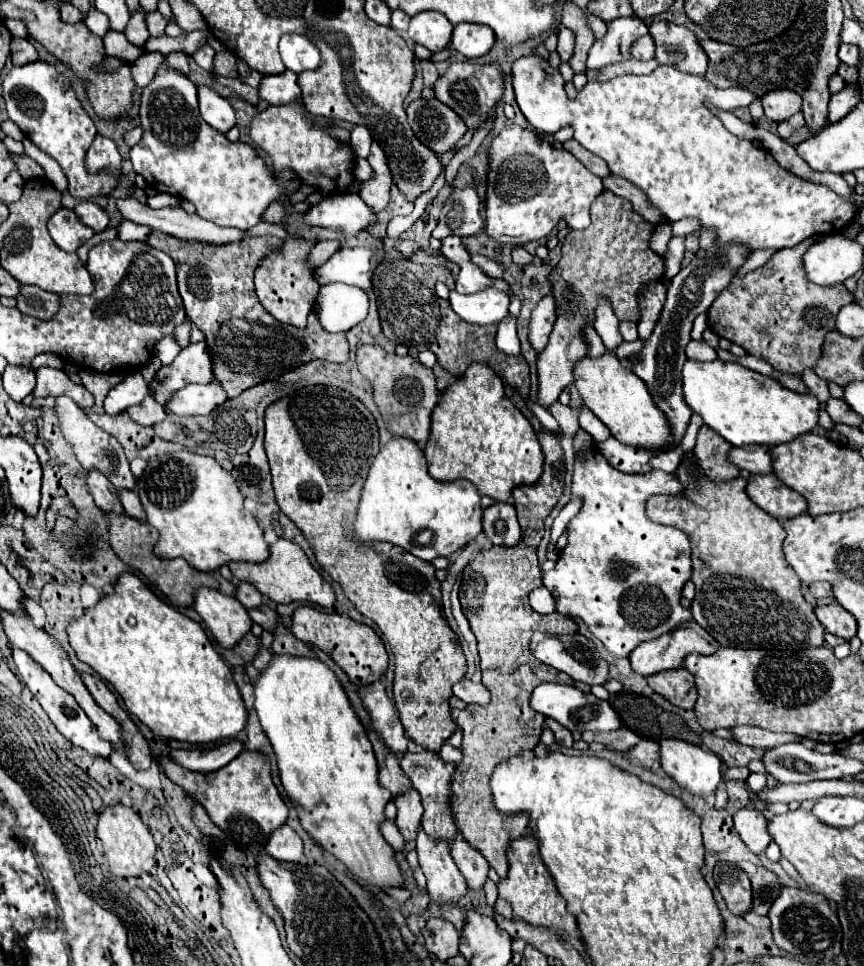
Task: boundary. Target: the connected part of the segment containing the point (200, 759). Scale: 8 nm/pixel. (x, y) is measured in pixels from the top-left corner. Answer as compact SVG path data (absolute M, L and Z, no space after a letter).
M234 739L234 741L228 741L228 743L218 745L218 747L178 749L172 753L172 759L186 769L210 773L210 771L216 771L216 769L228 765L242 749L244 749L244 745Z

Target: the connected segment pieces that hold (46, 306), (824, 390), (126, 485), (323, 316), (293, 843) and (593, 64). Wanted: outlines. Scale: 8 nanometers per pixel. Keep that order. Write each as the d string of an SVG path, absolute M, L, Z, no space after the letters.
M22 285L16 301L20 311L24 311L26 315L34 315L36 319L50 319L58 311L58 295L36 285Z
M806 369L806 371L802 373L802 379L804 379L804 383L808 385L808 389L812 391L812 395L816 395L816 397L820 399L820 403L824 405L824 403L828 401L828 397L830 397L830 393L828 393L828 383L826 383L824 379L820 379L812 369Z
M64 399L64 401L56 403L56 409L58 409L58 417L60 417L60 427L66 435L66 439L70 441L70 445L74 447L74 453L76 453L78 461L82 463L82 467L96 469L96 471L104 473L116 489L134 489L136 479L130 473L130 465L128 465L128 459L124 455L122 445L112 435L108 435L100 427L92 425L92 421L88 421L88 415L74 401Z
M340 282L322 285L314 303L314 315L328 333L350 331L360 321L364 321L368 310L369 298L366 292Z
M288 825L272 831L266 843L266 853L280 861L300 861L304 855L302 849L302 839Z
M636 17L610 21L606 37L596 41L588 53L588 69L602 69L606 65L630 59L630 45L646 33L648 27Z

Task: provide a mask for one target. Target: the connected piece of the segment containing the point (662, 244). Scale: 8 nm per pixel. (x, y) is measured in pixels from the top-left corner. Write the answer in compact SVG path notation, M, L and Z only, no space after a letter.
M662 221L654 235L652 235L652 249L658 253L658 255L664 255L668 251L668 241L672 239L672 223L670 221Z

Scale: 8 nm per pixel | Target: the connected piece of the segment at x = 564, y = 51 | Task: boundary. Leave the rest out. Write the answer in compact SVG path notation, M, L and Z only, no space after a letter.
M560 27L558 33L558 55L562 61L568 61L572 57L574 49L574 33L568 27Z

